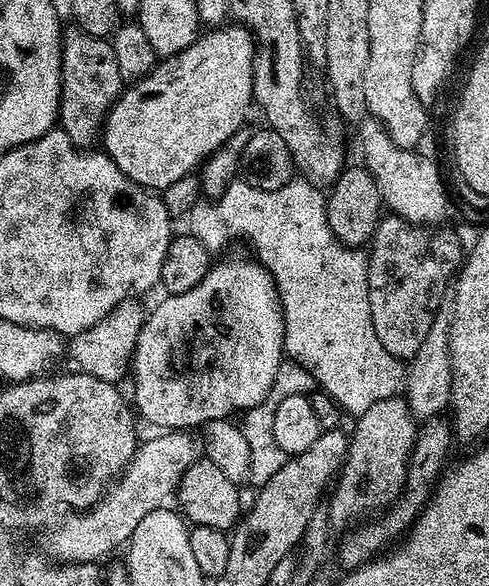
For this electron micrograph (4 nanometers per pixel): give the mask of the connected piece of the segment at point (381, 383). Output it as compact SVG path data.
M238 177L228 185L228 189L224 189L224 193L220 193L218 199L200 201L191 209L188 231L211 253L218 253L221 247L228 246L230 239L247 239L250 242L257 262L270 272L274 288L278 290L284 321L282 350L289 362L308 369L315 384L327 391L343 412L350 414L351 411L351 416L357 417L378 401L399 394L404 383L404 367L387 353L384 345L380 345L380 337L376 337L368 305L367 256L361 250L346 247L333 235L326 216L326 201L327 196L319 188L301 177L290 179L288 185L275 191L252 189L252 185Z

